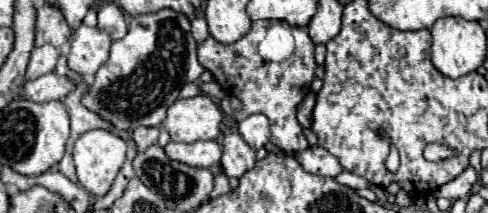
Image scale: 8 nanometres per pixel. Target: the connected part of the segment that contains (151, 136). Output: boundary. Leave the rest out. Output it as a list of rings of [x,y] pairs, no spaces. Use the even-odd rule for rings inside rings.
[[[137,127],[131,137],[137,143],[137,149],[147,149],[149,145],[157,143],[157,135],[159,135],[159,127]]]

